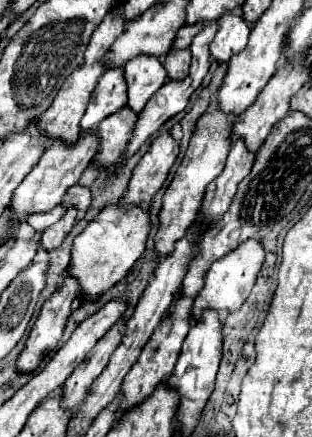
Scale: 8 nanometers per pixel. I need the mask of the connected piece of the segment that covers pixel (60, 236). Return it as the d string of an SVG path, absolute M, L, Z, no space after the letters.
M67 208L65 214L63 214L63 218L61 218L57 224L49 226L49 228L43 232L43 238L41 238L43 248L45 248L45 250L55 250L55 248L59 248L61 242L65 240L65 236L71 232L75 220L77 220L77 208Z

